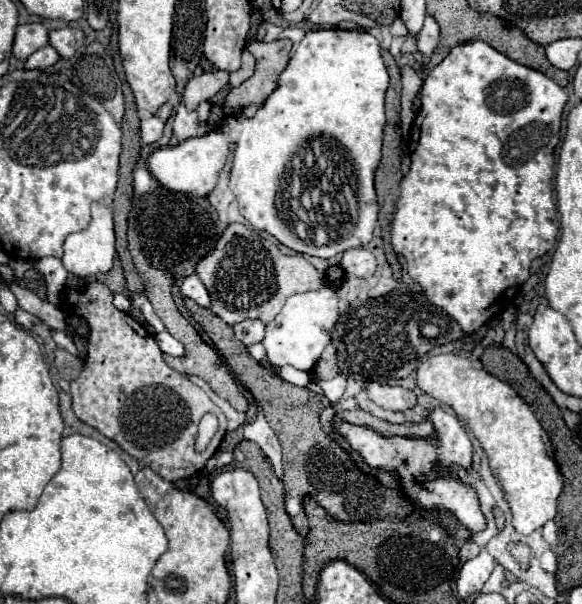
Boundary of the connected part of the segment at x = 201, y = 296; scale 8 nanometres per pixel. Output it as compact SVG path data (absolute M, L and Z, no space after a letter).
M188 276L182 286L180 286L182 296L192 298L196 304L200 304L202 308L210 308L210 296L202 284L202 280L198 280L198 276Z

